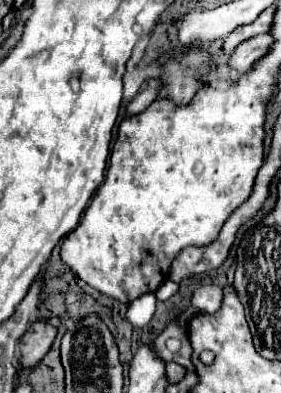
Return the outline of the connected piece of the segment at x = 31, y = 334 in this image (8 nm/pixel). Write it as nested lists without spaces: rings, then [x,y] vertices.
[[[34,320],[20,344],[20,366],[24,366],[24,374],[36,366],[42,356],[48,352],[50,344],[56,338],[56,326],[50,320]]]

